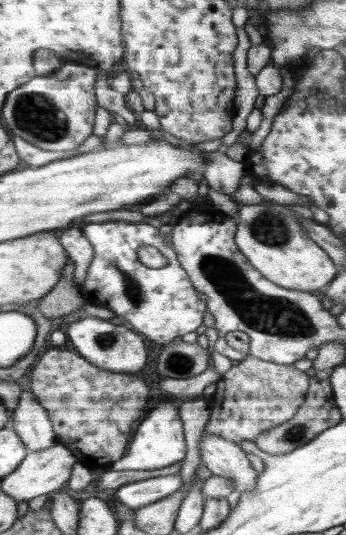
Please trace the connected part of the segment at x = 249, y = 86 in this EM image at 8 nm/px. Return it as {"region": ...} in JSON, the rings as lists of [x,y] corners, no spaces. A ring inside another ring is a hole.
{"region":[[[236,28],[238,46],[234,53],[234,71],[237,82],[236,113],[232,120],[231,132],[221,138],[227,147],[238,141],[240,133],[246,128],[247,116],[255,109],[254,102],[259,96],[256,81],[247,70],[247,50],[252,46],[245,28]]]}

